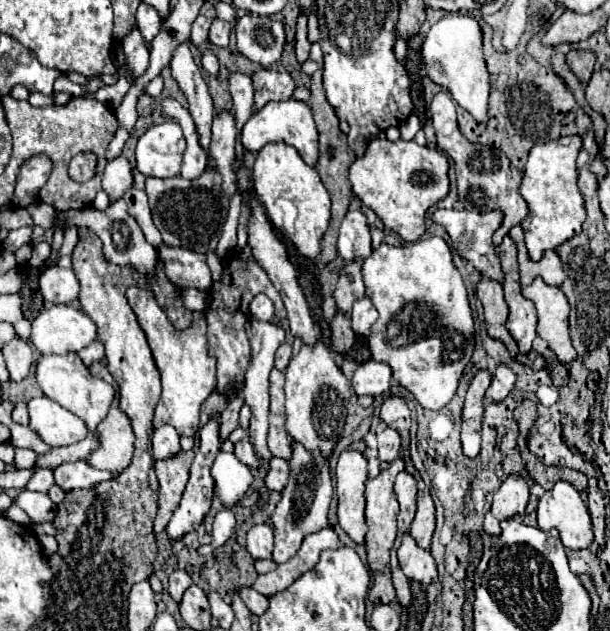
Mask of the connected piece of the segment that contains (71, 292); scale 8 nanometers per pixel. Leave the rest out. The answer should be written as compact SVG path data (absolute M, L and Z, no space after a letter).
M49 265L39 279L41 295L47 303L69 305L79 295L79 279L73 269L63 269L59 265Z

